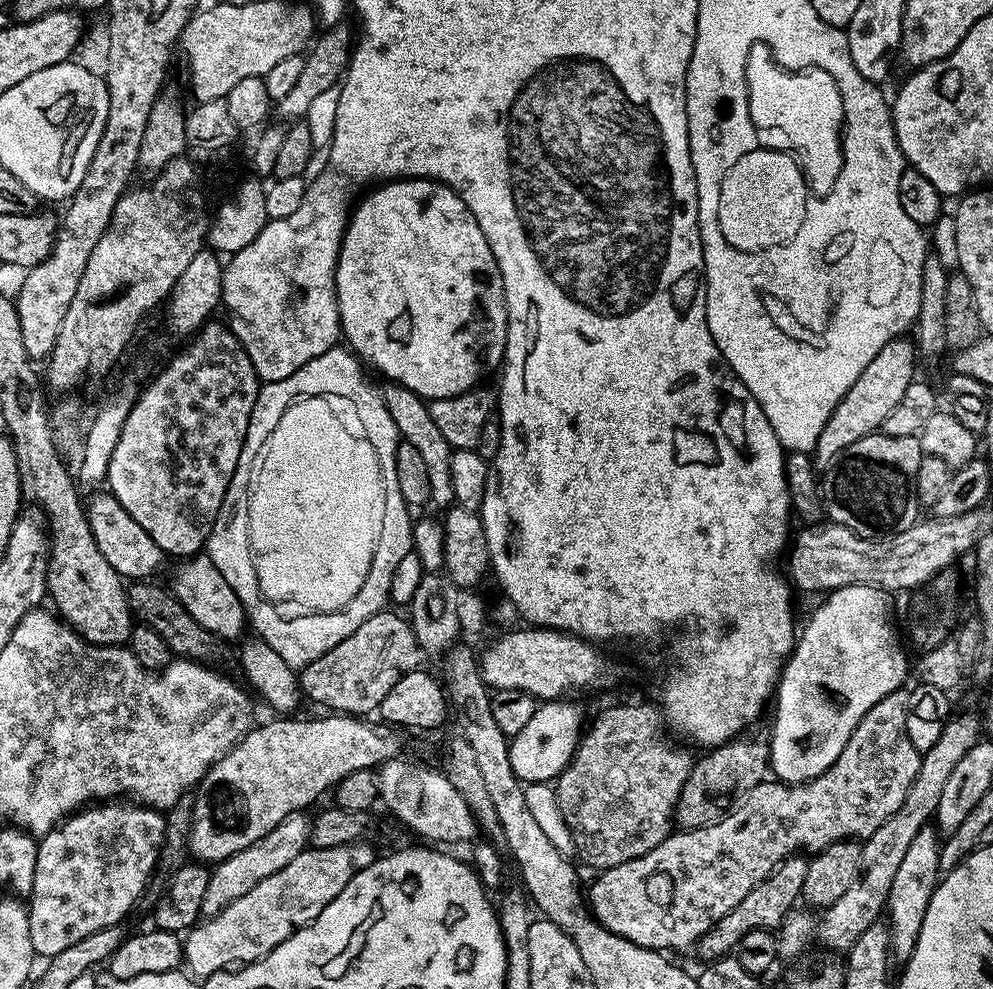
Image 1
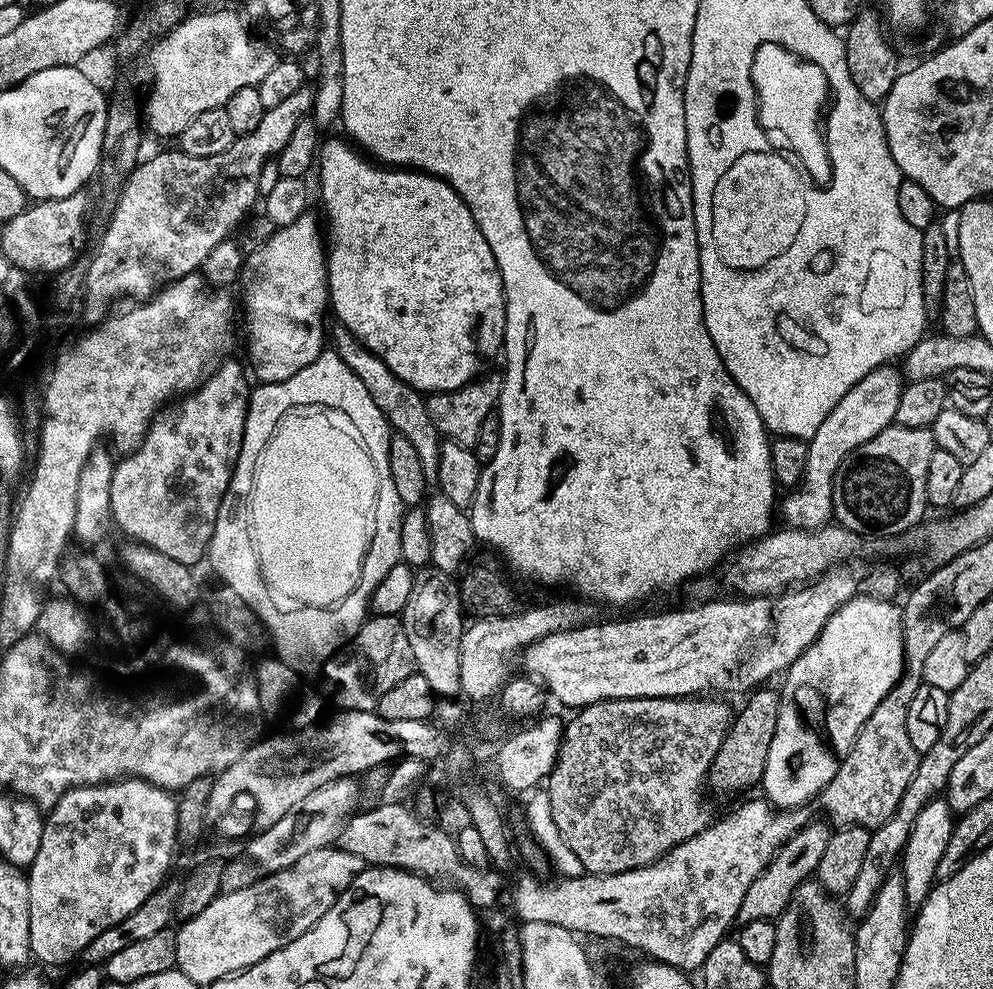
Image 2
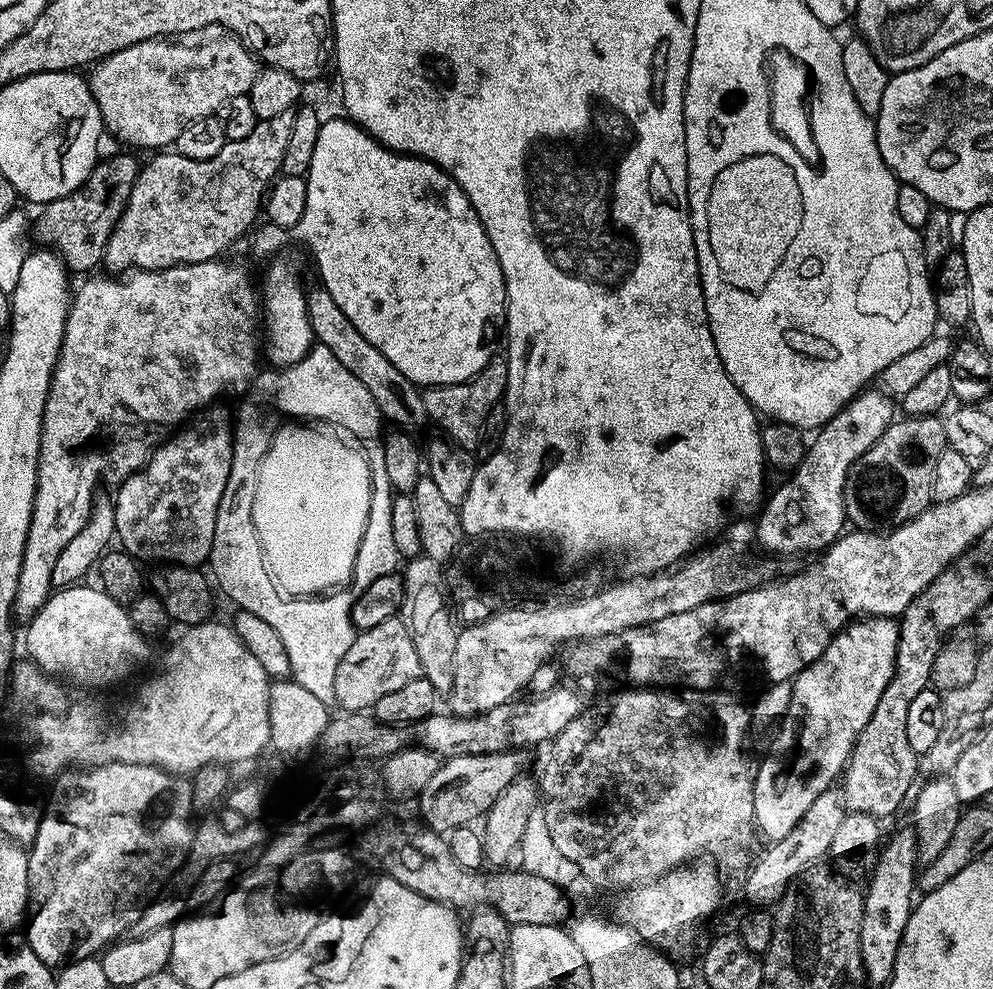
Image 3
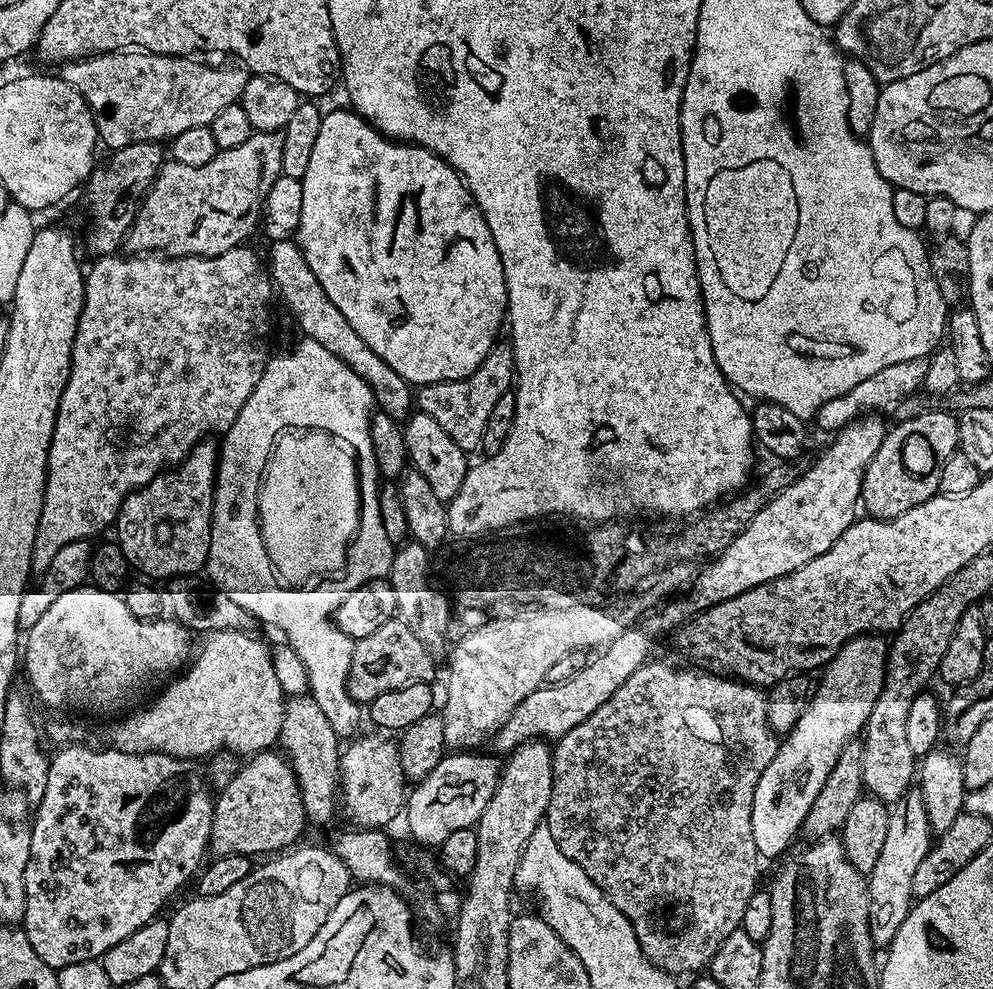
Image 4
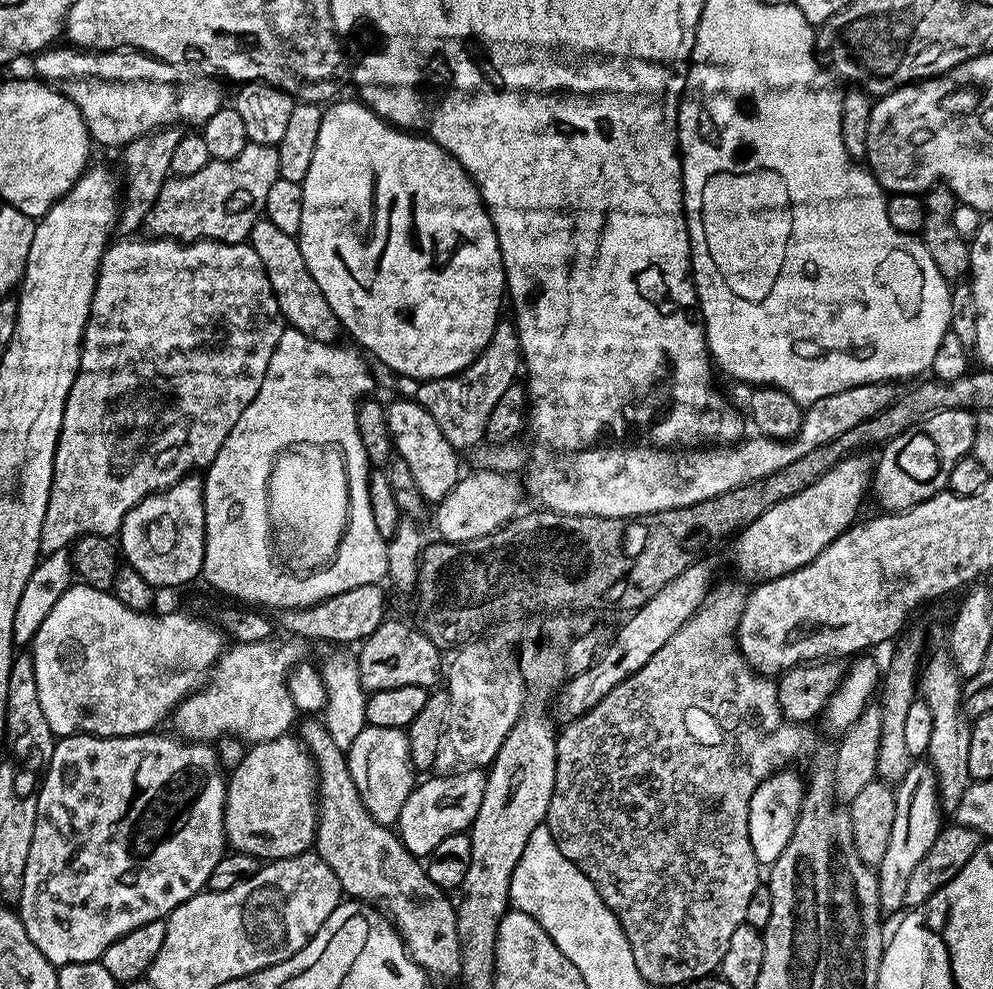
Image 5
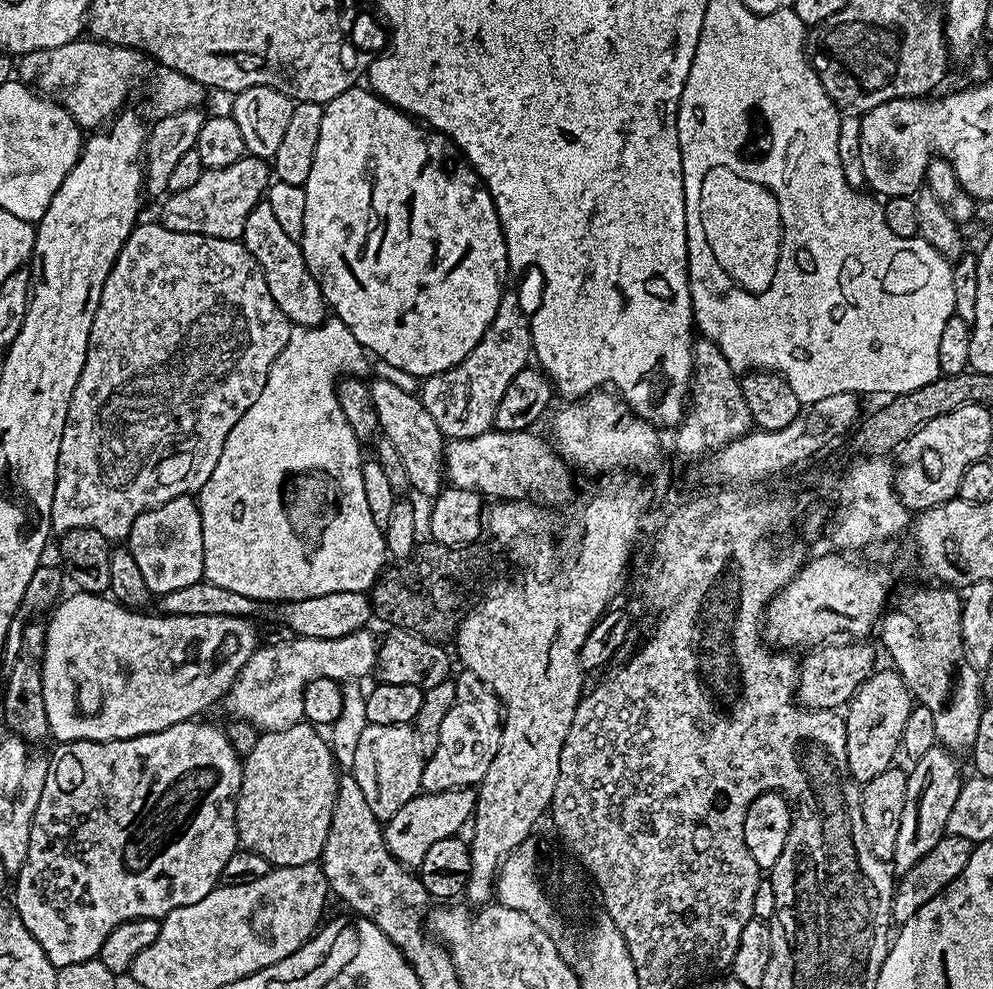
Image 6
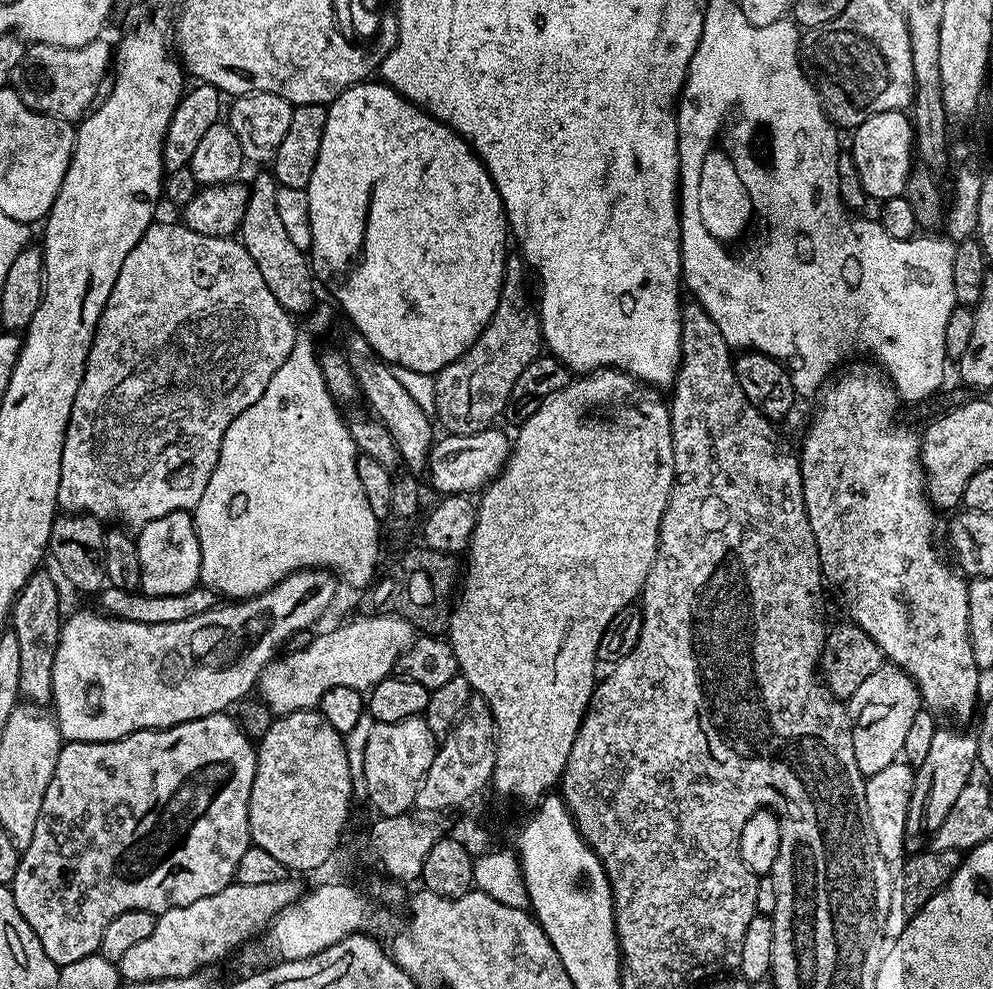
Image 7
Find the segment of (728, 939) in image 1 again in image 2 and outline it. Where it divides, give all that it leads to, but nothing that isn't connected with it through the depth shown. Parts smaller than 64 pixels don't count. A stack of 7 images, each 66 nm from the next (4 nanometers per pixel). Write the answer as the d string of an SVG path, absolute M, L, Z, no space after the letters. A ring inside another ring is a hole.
M809 822L803 828L798 829L778 850L778 854L774 854L766 870L762 870L762 874L758 874L754 882L750 882L750 890L746 890L742 898L742 906L736 915L740 924L775 920L786 910L794 890L798 890L800 884L805 884L807 880L815 877L818 862L822 862L822 853L826 850L826 842L830 842L833 833L833 829L827 823L824 824Z

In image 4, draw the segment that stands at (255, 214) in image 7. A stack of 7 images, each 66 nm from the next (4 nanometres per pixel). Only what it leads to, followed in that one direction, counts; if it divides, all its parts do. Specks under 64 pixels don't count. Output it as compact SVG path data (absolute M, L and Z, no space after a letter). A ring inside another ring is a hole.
M276 238L272 244L272 249L266 255L266 267L271 275L275 291L284 299L284 304L288 307L293 318L296 319L298 327L304 331L303 335L307 339L318 342L318 346L326 346L334 358L342 358L358 378L370 386L372 398L375 407L379 411L390 414L390 418L401 422L408 419L414 411L414 388L407 380L398 374L398 370L390 370L366 342L362 342L359 334L354 334L354 326L346 322L342 310L330 302L326 295L326 290L322 290L322 282L314 278L314 270L310 270L310 262L306 262L304 252L300 249L299 244L292 238Z

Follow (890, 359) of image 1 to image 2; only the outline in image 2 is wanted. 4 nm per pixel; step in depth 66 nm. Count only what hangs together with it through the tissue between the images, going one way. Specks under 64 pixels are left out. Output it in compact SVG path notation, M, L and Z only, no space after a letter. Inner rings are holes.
M891 363L881 364L879 368L870 370L866 378L862 378L826 414L822 426L814 430L812 439L808 441L808 453L806 454L806 470L804 479L797 488L791 489L788 496L783 497L778 512L784 515L783 523L790 528L822 528L833 519L832 495L834 494L834 474L838 466L851 452L858 450L874 434L882 434L882 430L891 428L898 414L898 398L902 398L902 390L905 379L899 367Z

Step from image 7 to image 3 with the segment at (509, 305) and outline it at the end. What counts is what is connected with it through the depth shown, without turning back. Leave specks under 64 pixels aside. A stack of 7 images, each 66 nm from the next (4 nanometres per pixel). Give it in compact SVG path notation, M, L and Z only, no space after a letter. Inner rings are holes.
M493 358L481 372L474 374L466 382L457 384L434 384L423 389L422 395L426 414L431 423L441 428L447 439L453 440L458 446L475 450L484 435L484 423L494 410L496 404L501 403L504 392L508 389L508 362L504 358Z

